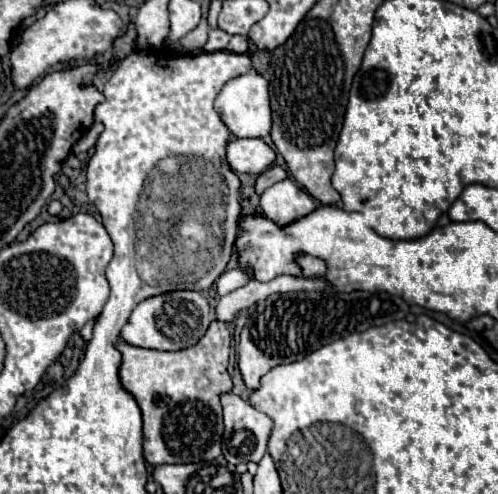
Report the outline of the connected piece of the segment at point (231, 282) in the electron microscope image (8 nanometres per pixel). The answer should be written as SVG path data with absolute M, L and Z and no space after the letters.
M230 269L230 271L224 271L218 281L216 281L216 289L218 289L218 295L228 295L232 293L234 289L246 285L250 281L250 275L242 269Z

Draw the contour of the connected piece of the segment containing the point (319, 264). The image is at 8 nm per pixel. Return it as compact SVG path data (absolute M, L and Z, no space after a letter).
M302 255L302 257L298 257L298 263L300 263L300 267L302 267L302 273L304 273L304 275L310 275L310 277L324 275L324 271L326 271L324 261L322 261L322 259L316 259L316 257Z

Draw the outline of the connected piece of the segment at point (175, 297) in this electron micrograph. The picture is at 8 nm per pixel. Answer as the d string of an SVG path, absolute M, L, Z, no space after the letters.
M170 291L164 295L148 297L138 303L128 323L122 327L122 339L134 347L180 351L196 345L210 325L210 305L198 291Z

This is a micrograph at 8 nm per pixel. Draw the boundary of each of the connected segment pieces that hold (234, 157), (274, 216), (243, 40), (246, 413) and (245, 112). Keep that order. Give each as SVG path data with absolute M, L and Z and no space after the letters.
M234 139L226 145L226 159L232 171L258 175L276 161L276 155L262 139Z
M286 177L284 181L274 183L262 193L260 207L264 215L270 217L276 225L286 225L304 217L306 213L312 213L316 209L316 203L312 195L298 187L296 181Z
M234 35L226 47L230 53L243 54L249 51L249 39L247 36Z
M224 393L220 395L222 407L224 407L224 435L222 435L222 453L228 463L238 465L238 463L248 463L248 461L260 461L262 455L266 453L268 437L272 431L272 419L254 409L250 403L246 403L242 397L234 393Z
M254 69L250 73L238 75L230 79L220 95L216 97L214 109L222 117L222 121L228 125L230 133L236 137L266 137L272 127L272 111L270 111L270 93L268 93L268 81L256 73Z

